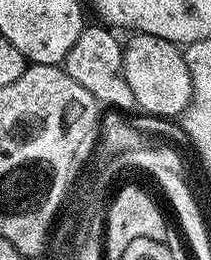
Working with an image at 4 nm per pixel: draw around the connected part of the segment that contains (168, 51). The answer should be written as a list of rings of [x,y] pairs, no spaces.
[[[133,32],[123,42],[123,72],[127,76],[127,84],[131,84],[131,92],[135,92],[137,110],[146,110],[157,118],[173,118],[176,114],[184,115],[193,99],[193,86],[190,80],[190,72],[185,63],[182,47],[175,42],[159,40],[156,34],[142,34]]]

